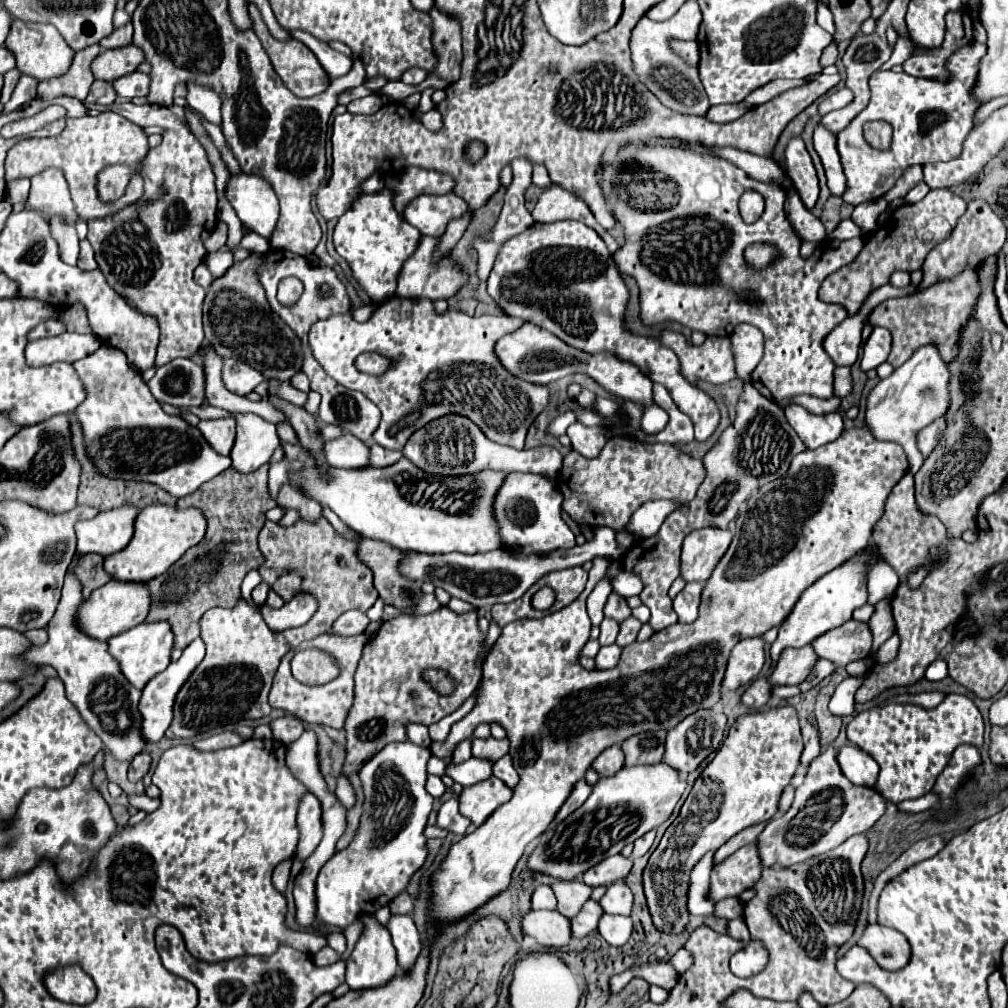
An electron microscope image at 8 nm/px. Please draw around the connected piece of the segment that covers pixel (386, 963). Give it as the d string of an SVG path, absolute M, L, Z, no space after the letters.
M369 915L369 921L361 921L363 923L363 931L351 951L351 955L347 957L347 985L351 989L367 989L367 987L379 987L383 983L387 983L393 975L399 973L399 965L397 965L397 957L395 957L395 947L391 943L391 935L389 931L377 921L375 915Z

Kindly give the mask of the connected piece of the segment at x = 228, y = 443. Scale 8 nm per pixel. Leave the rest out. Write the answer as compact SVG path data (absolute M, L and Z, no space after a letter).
M207 419L199 421L197 429L203 433L205 441L219 453L219 455L229 455L233 441L235 441L235 419Z

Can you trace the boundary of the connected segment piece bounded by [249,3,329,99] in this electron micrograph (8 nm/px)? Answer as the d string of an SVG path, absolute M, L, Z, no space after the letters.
M255 3L249 5L249 11L251 11L251 15L253 15L253 31L255 31L255 35L259 37L263 49L267 51L267 55L269 55L269 59L271 59L273 69L275 69L277 75L283 79L285 87L287 87L291 93L295 93L297 97L303 97L303 99L323 93L323 91L327 89L327 85L329 85L329 79L327 79L325 69L319 65L317 57L315 57L301 41L297 41L297 39L291 39L291 41L285 41L285 43L273 39L273 37L269 35L269 31L267 31L267 25L263 23L263 19L261 19L261 15L259 15L257 7L255 7Z

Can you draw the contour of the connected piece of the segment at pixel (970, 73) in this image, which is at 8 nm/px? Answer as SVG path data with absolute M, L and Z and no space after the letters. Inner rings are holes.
M977 41L957 49L945 63L949 71L947 81L931 81L883 69L877 69L869 77L869 105L837 135L837 151L847 177L847 191L843 195L845 203L859 205L883 197L911 165L951 161L959 157L963 141L973 129L973 115L979 107L971 101L971 87L975 83L977 63L985 55L985 49L987 45ZM875 119L883 119L893 125L893 143L889 151L873 149L863 139L863 123Z

